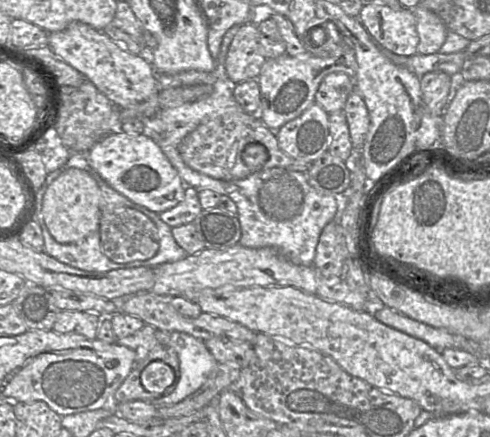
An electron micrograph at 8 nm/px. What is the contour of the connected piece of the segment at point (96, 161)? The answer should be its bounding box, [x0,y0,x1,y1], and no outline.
[88,131,192,213]

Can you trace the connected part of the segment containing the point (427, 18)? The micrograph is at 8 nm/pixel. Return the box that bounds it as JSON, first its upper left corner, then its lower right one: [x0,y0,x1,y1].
[413,5,448,54]

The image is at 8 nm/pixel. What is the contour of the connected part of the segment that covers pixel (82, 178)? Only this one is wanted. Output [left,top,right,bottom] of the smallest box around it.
[41,168,101,244]

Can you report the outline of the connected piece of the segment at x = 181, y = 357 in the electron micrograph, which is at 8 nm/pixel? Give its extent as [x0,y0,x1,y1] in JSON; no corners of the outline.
[143,332,218,407]

